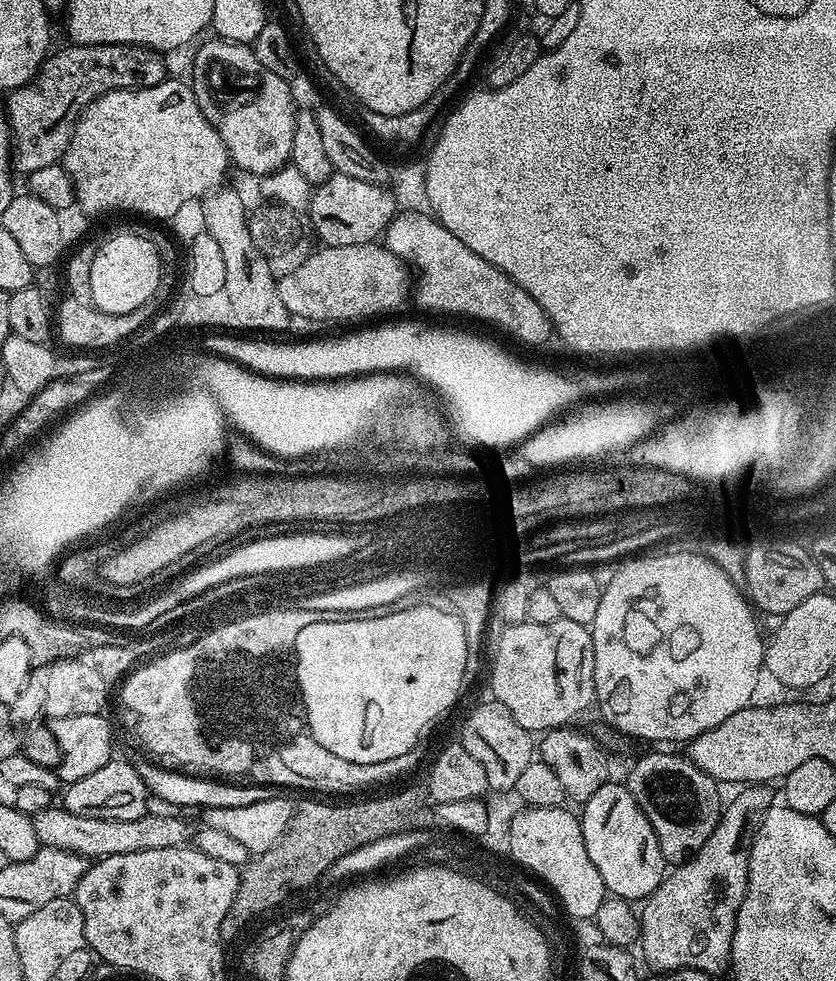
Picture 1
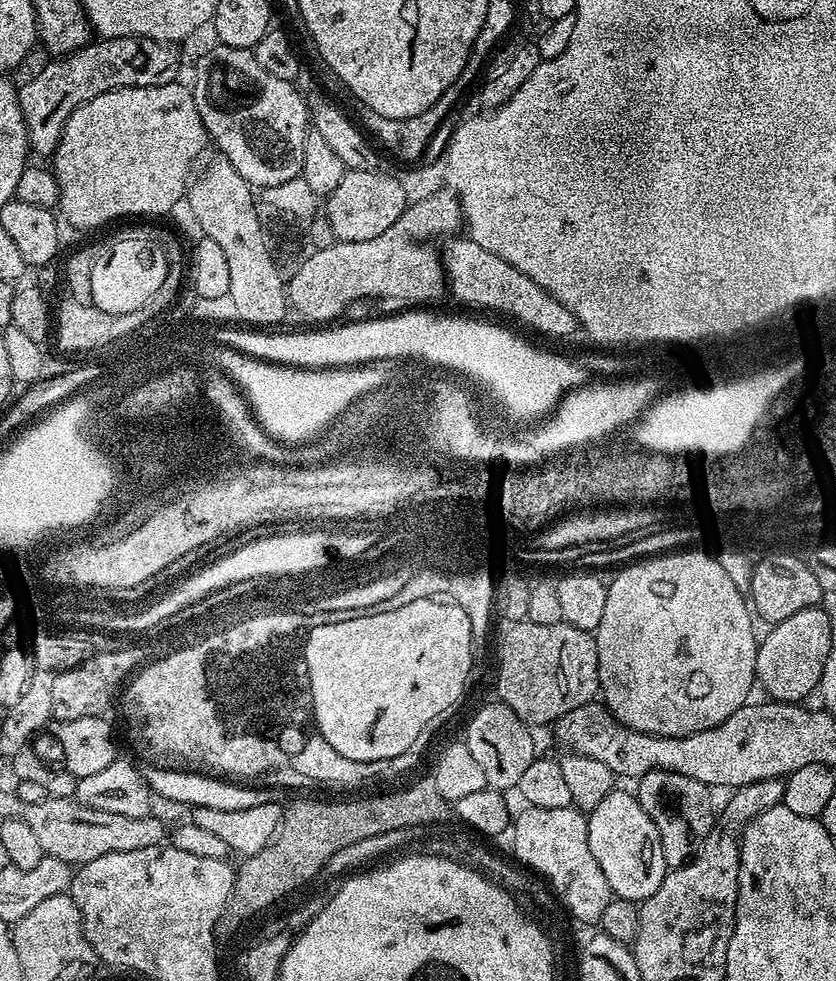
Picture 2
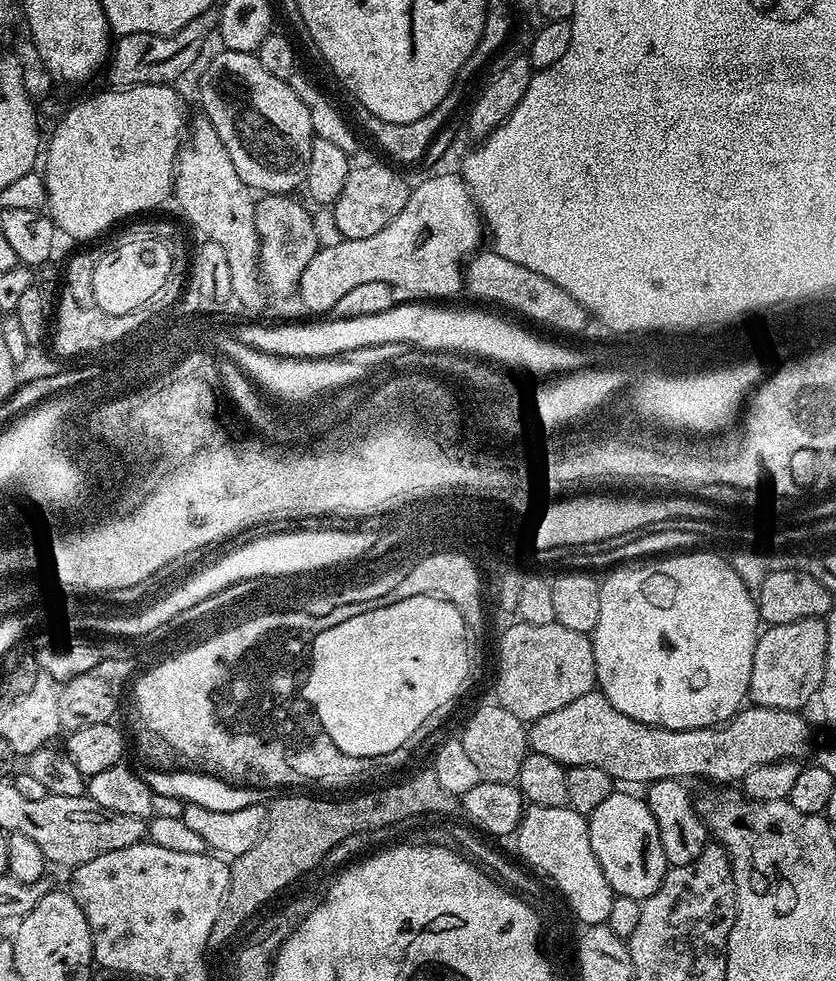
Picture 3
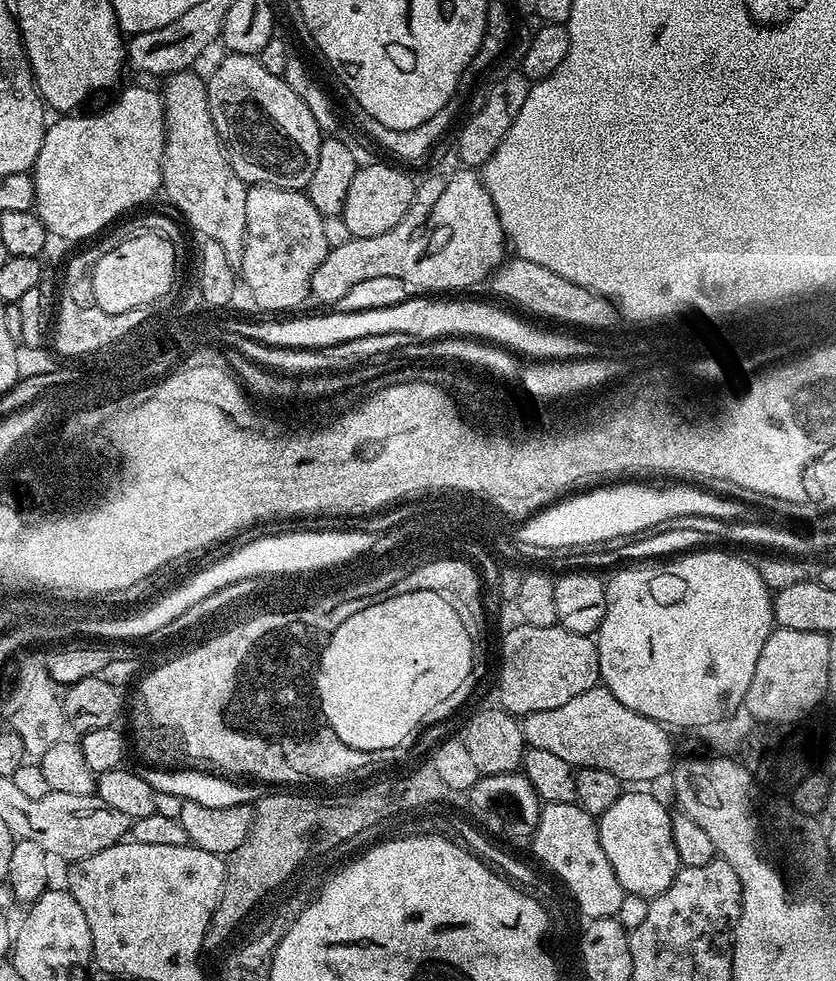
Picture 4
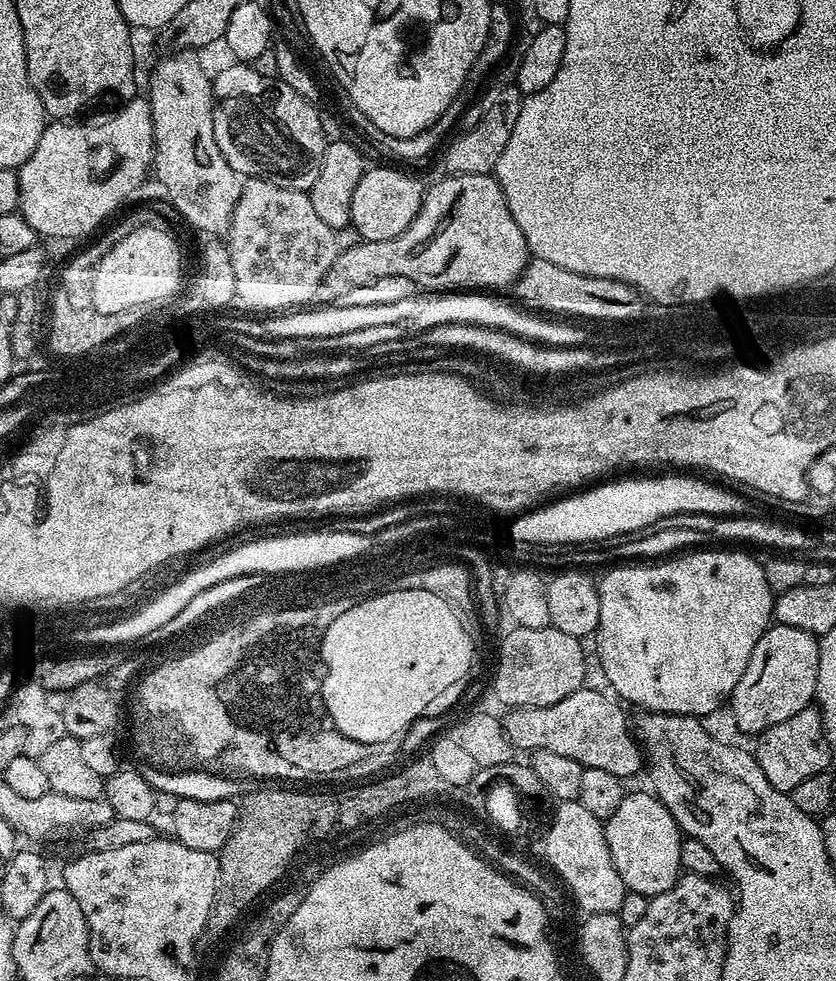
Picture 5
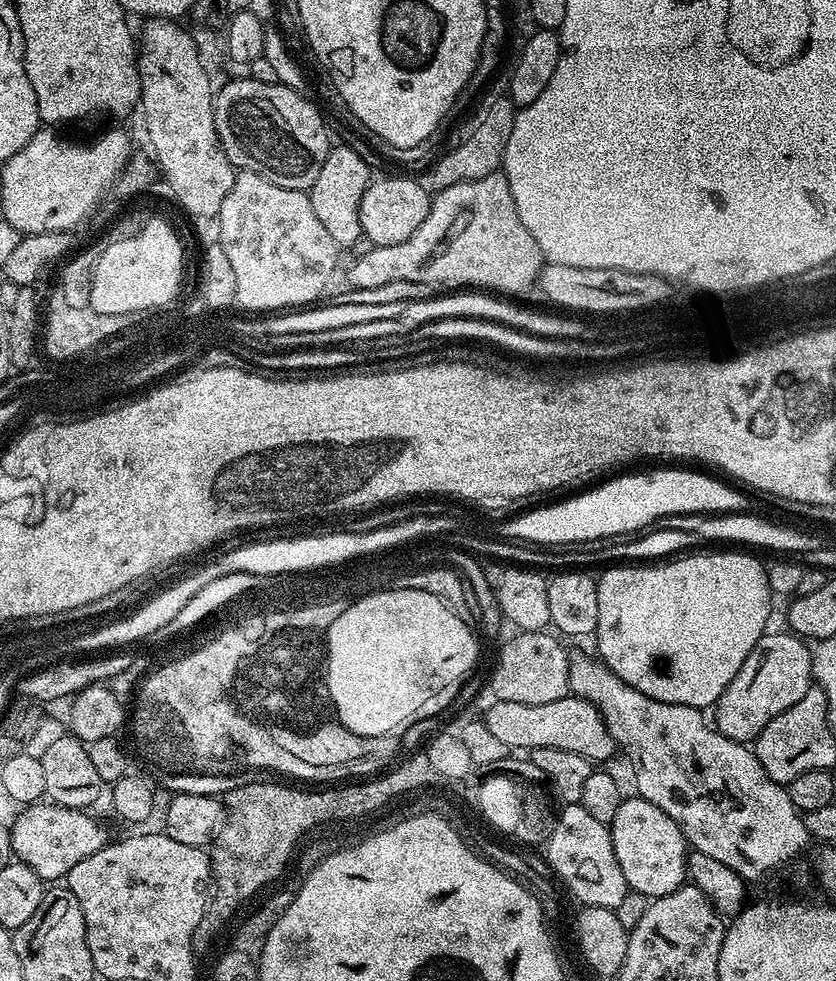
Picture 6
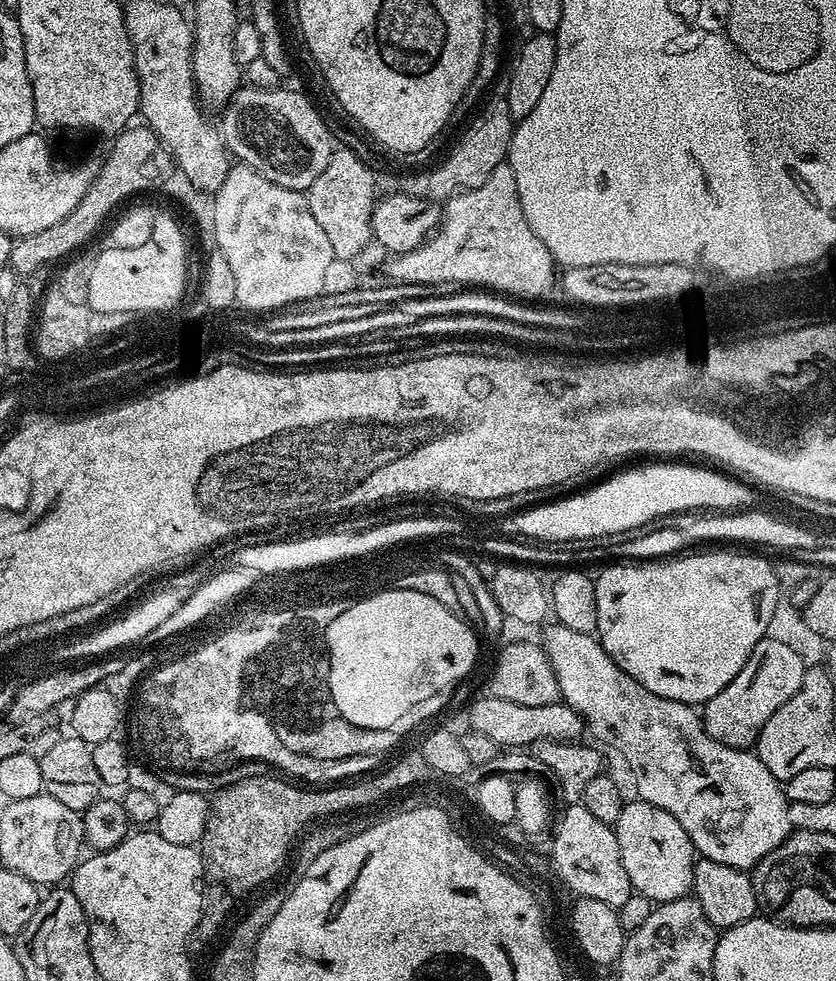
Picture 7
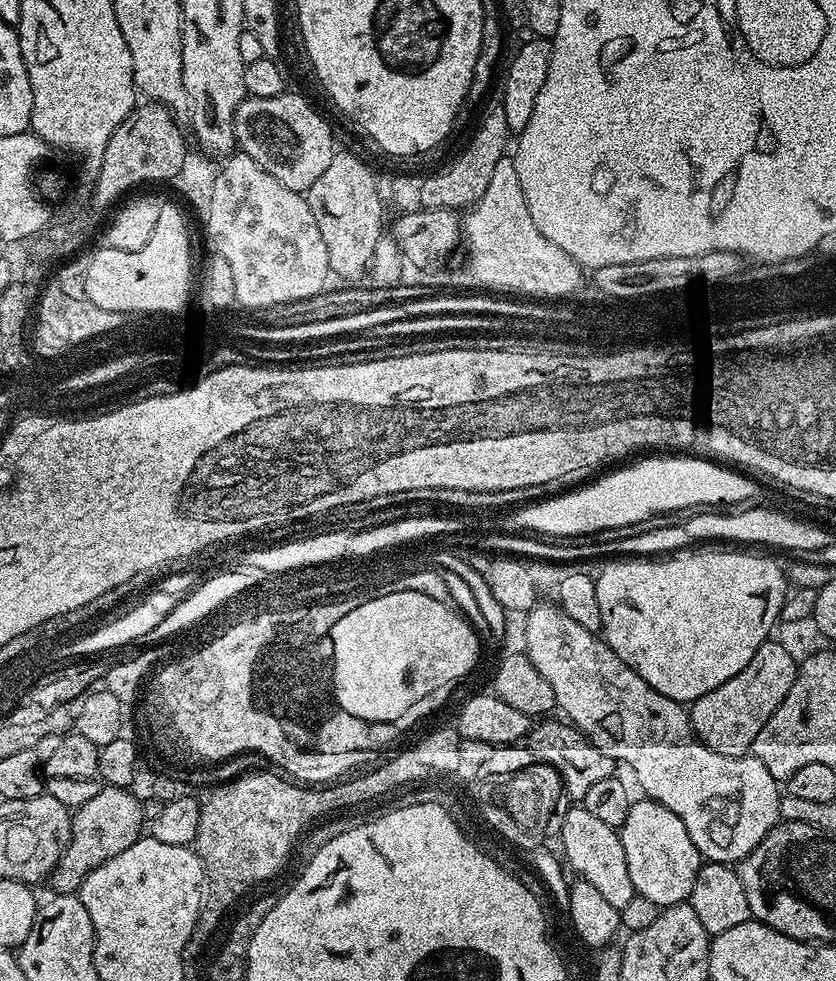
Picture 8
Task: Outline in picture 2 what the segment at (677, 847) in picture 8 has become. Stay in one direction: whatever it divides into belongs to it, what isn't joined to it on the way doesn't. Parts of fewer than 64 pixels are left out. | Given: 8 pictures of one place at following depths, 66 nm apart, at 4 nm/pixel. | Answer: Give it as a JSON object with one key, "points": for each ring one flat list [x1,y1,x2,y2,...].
{"points":[[614,790,594,806,594,810,587,813,588,837,590,838,590,851,602,866,602,874,606,874,606,882,610,882,613,897,622,900,634,900,642,902,662,886,664,876,670,869,666,866,666,858,662,858,662,842,658,838,658,826,650,822,650,814,642,810,635,795,631,791,620,792]]}

